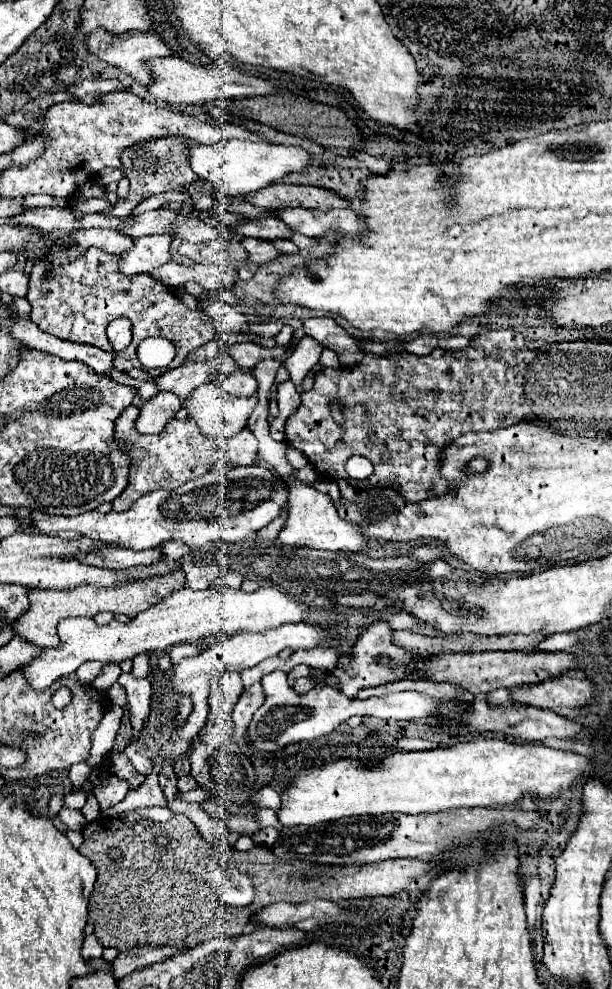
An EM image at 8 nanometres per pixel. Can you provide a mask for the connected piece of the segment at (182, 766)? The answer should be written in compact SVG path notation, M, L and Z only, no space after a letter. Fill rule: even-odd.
M198 734L196 738L192 738L192 742L190 742L190 748L184 752L184 756L174 764L174 770L176 770L176 774L178 776L186 776L186 774L190 774L190 758L188 756L192 756L192 748L194 748L194 744L198 742L198 738L200 738L202 734Z

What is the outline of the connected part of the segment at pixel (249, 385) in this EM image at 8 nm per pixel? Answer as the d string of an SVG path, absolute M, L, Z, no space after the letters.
M238 372L238 374L230 374L230 376L218 376L216 384L220 384L220 388L224 388L228 394L234 396L254 396L258 390L258 382L254 376L246 374L246 372Z

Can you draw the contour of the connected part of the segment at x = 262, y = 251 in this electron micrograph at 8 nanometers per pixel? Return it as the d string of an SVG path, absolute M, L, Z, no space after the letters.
M244 238L242 246L250 252L250 262L254 264L266 264L280 258L280 250L270 240L258 240L258 238Z

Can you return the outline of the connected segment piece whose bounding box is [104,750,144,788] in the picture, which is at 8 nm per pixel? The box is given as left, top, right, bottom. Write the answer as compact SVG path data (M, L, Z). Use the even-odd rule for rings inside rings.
M112 750L104 756L104 760L106 760L106 766L108 766L108 772L124 778L130 784L130 788L136 788L144 782L144 776L134 770L134 766L132 766L132 762L128 760L126 754L120 754L120 752Z

